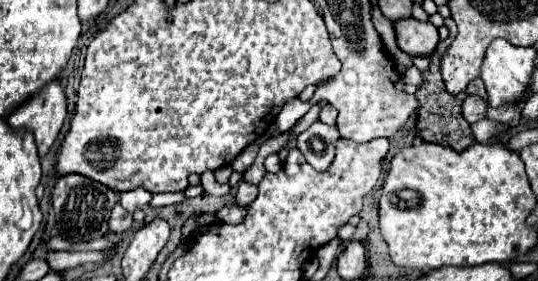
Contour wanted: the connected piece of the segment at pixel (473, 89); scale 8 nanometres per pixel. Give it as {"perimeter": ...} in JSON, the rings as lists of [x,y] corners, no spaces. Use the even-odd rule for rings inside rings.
{"perimeter":[[[474,79],[470,85],[468,85],[468,89],[464,91],[464,93],[460,93],[458,97],[466,97],[466,95],[480,95],[480,97],[488,97],[486,95],[486,87],[484,87],[484,81],[482,79]]]}

